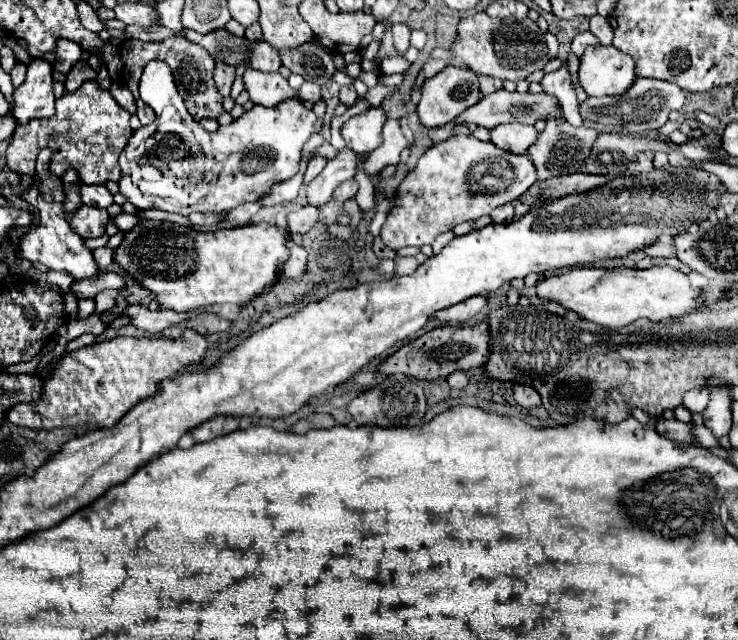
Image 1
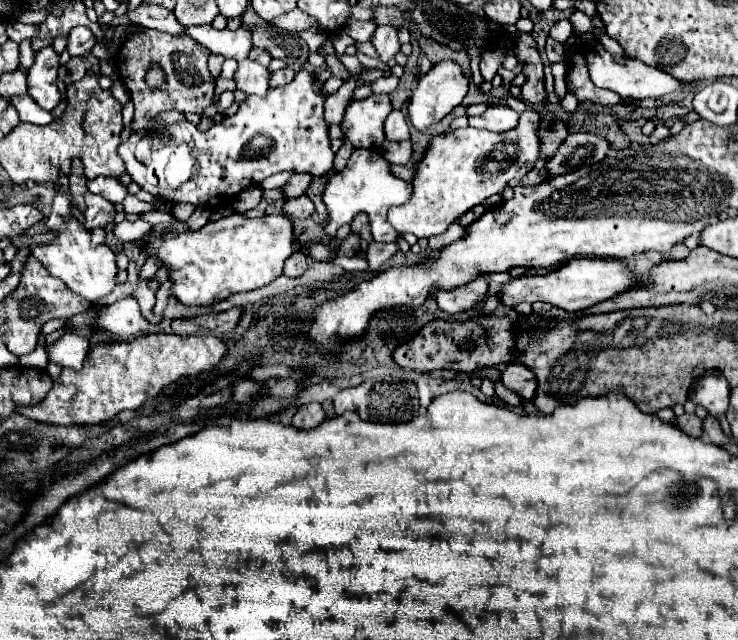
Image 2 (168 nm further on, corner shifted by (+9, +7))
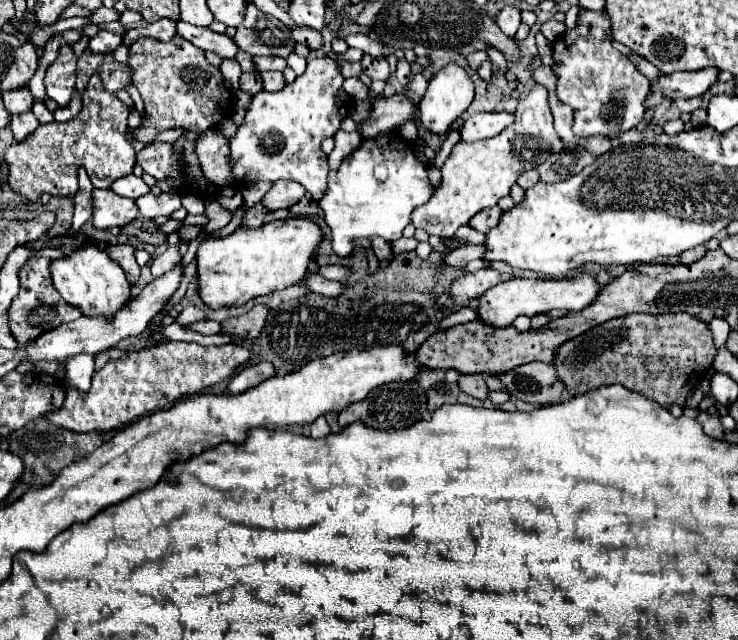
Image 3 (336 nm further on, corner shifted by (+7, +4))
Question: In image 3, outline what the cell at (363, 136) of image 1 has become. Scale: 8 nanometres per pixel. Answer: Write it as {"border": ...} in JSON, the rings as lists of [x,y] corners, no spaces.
{"border":[[[393,95],[379,99],[373,103],[373,111],[367,121],[359,125],[359,133],[365,135],[379,135],[381,131],[393,131],[407,121],[415,119],[415,103],[407,95]]]}

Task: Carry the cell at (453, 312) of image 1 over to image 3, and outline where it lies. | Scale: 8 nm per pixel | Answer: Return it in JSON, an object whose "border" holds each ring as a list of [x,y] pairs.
{"border":[[[479,269],[475,273],[465,273],[463,277],[459,277],[451,287],[451,295],[455,297],[457,303],[463,305],[469,299],[481,297],[487,289],[495,287],[497,283],[503,283],[509,279],[513,279],[513,275],[509,273],[499,273],[495,269]]]}

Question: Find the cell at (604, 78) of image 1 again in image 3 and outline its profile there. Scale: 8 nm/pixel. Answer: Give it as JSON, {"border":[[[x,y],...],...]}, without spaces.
{"border":[[[707,67],[699,71],[677,71],[661,79],[661,83],[653,83],[653,93],[661,91],[669,99],[687,99],[703,95],[713,83],[719,81],[719,69]]]}

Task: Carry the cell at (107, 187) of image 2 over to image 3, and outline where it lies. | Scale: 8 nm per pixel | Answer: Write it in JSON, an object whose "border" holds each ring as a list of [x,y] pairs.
{"border":[[[127,175],[127,177],[121,177],[113,183],[111,187],[117,195],[121,197],[129,197],[129,199],[137,199],[145,193],[149,193],[151,189],[145,185],[145,181],[141,177],[135,177],[135,175]]]}

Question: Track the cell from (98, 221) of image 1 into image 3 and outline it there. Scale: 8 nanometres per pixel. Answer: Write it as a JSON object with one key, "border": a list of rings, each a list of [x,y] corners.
{"border":[[[111,189],[93,191],[93,225],[97,229],[123,227],[137,219],[139,209],[133,199],[125,199]]]}

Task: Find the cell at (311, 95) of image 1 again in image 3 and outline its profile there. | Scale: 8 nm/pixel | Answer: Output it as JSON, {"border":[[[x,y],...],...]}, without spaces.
{"border":[[[265,71],[261,73],[261,79],[263,79],[265,91],[279,91],[281,87],[285,87],[285,79],[281,71]]]}

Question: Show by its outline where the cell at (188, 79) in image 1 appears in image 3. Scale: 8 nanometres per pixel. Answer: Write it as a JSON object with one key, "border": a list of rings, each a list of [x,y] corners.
{"border":[[[139,37],[137,41],[131,43],[129,67],[133,67],[133,83],[145,101],[145,113],[147,113],[147,117],[143,119],[143,127],[135,129],[135,139],[141,143],[151,143],[157,133],[169,127],[185,127],[187,131],[197,131],[201,135],[207,129],[217,129],[223,123],[223,119],[225,117],[229,119],[233,113],[233,95],[231,91],[227,91],[221,71],[211,63],[207,63],[205,53],[199,47],[193,47],[193,43],[181,37],[175,37],[169,43],[151,37]]]}

